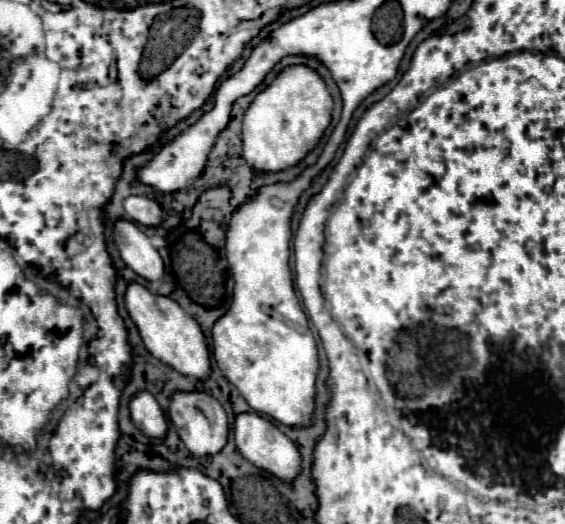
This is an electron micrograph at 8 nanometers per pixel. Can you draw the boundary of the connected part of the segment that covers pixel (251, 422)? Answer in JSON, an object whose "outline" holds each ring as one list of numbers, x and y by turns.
{"outline":[[240,414,234,420,234,440,240,450,240,454,250,460,254,466,268,470,268,474,280,478,282,482,294,482,294,478,300,476,302,472,302,456,294,442,284,436,270,420,258,416,258,414]]}

